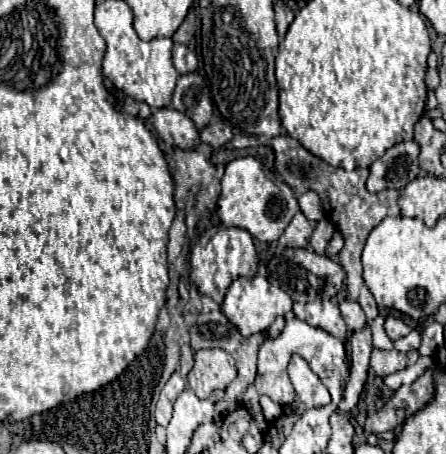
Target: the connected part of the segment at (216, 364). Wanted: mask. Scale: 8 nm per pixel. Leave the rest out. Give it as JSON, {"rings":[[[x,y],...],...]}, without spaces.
{"rings":[[[202,349],[194,355],[194,367],[188,373],[190,389],[200,397],[210,397],[216,389],[226,389],[236,377],[236,363],[224,349]]]}

